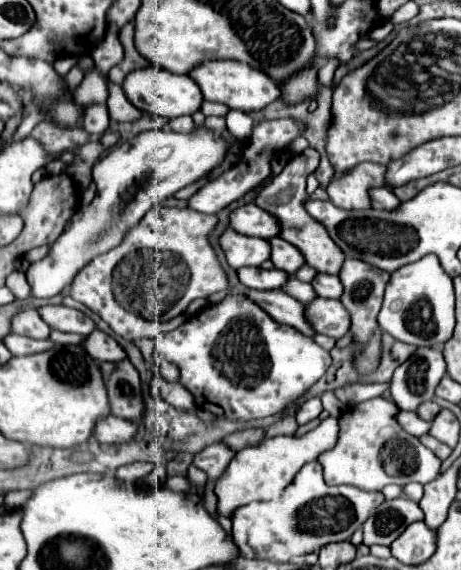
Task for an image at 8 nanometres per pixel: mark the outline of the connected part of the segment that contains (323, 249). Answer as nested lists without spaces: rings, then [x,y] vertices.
[[[311,147],[305,149],[301,155],[293,157],[293,159],[285,165],[285,169],[283,169],[277,177],[273,177],[273,179],[269,181],[267,187],[263,187],[263,191],[257,195],[255,203],[257,203],[261,209],[273,213],[273,215],[281,221],[281,227],[283,227],[283,229],[281,229],[281,237],[287,239],[289,243],[293,243],[293,245],[303,253],[307,265],[311,265],[311,267],[317,269],[319,273],[339,275],[339,271],[341,271],[341,267],[343,267],[343,261],[345,261],[343,251],[339,251],[337,243],[329,237],[327,229],[325,229],[319,221],[315,221],[315,219],[305,211],[305,207],[303,207],[303,203],[305,203],[305,199],[307,199],[305,179],[307,179],[309,173],[313,173],[313,171],[317,169],[317,165],[319,165],[319,153],[317,153],[315,149],[311,149]]]

